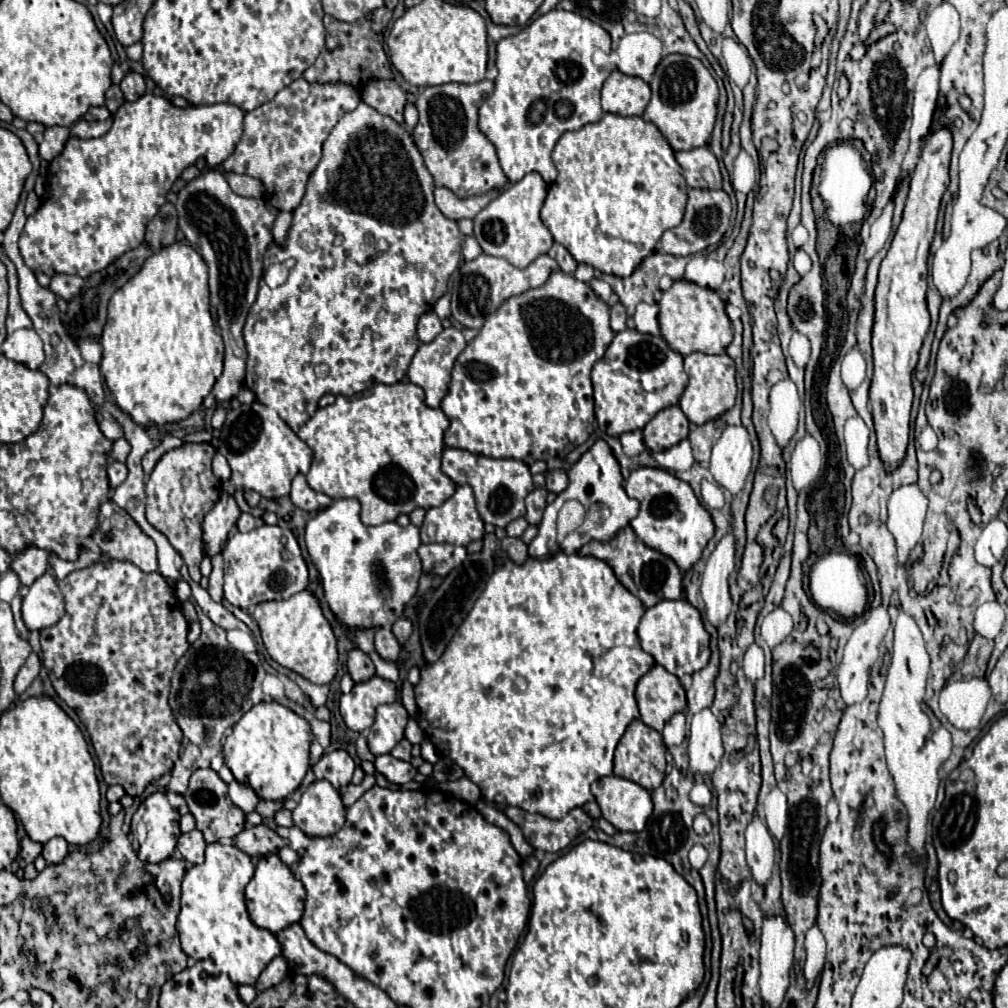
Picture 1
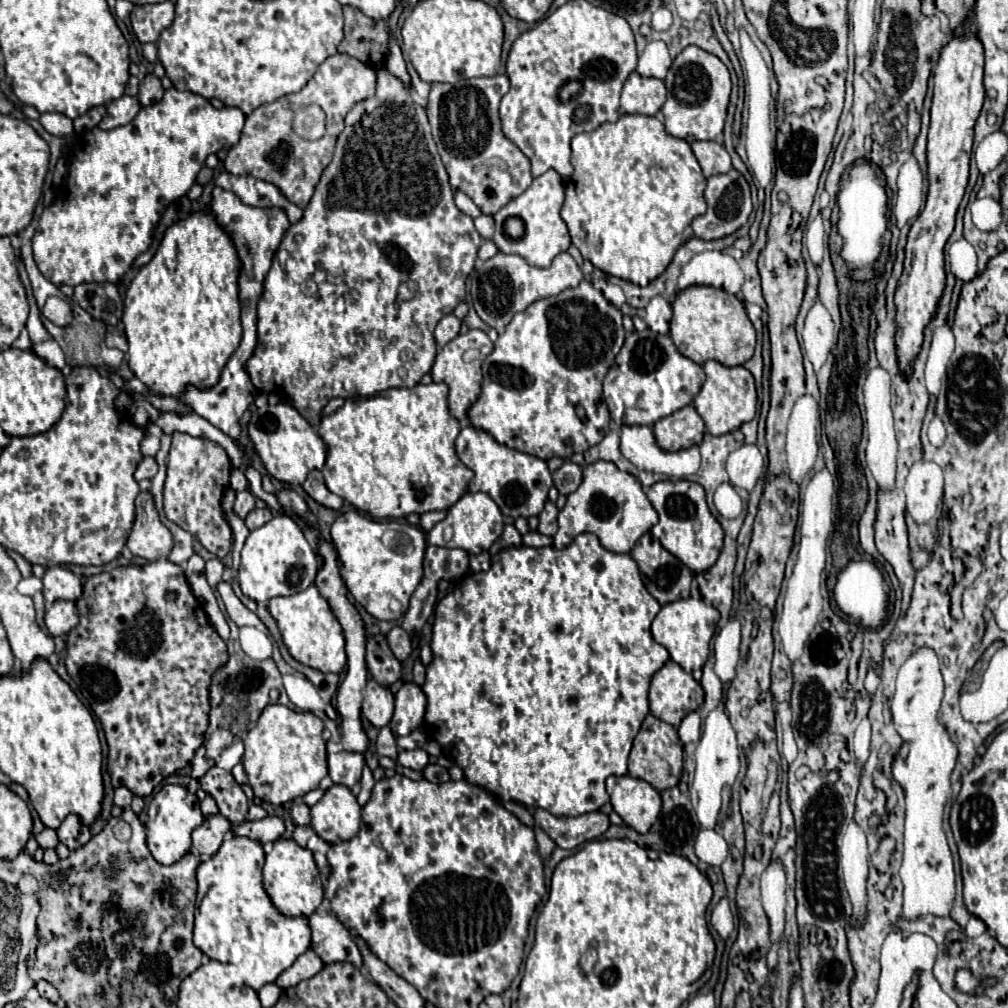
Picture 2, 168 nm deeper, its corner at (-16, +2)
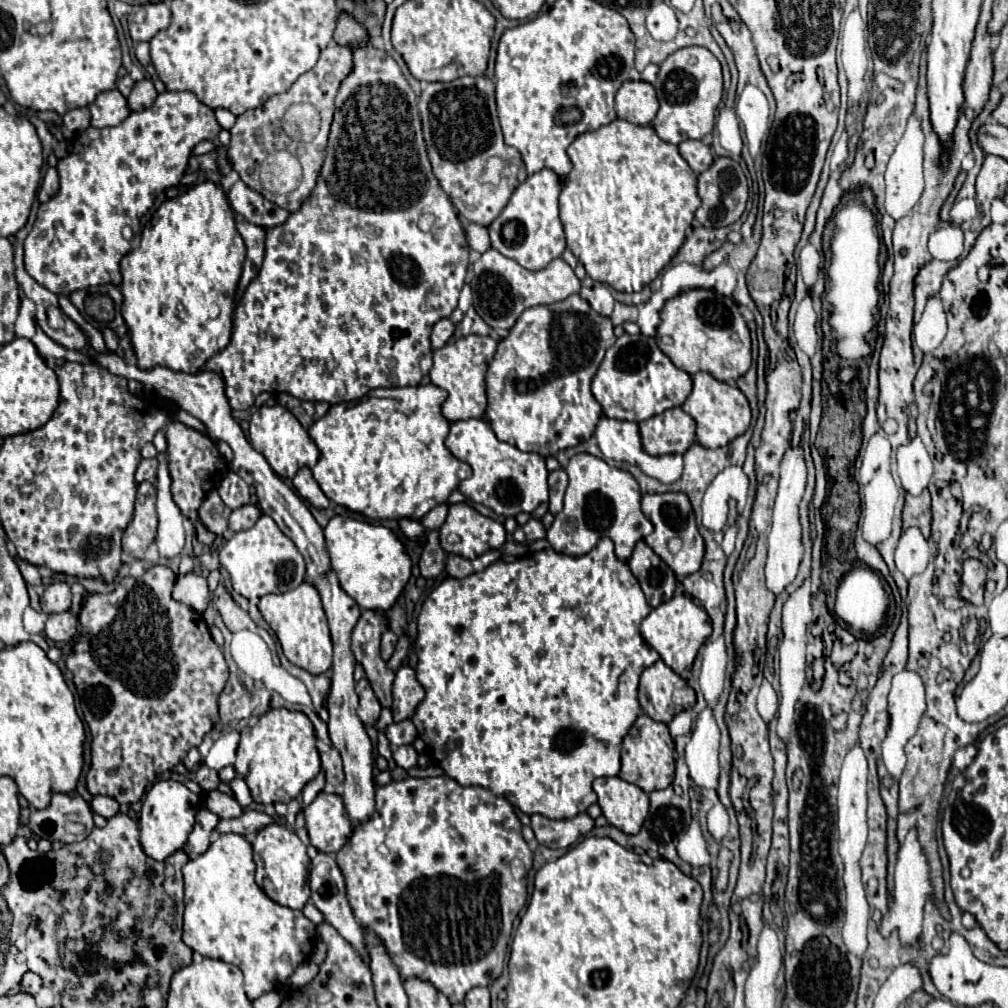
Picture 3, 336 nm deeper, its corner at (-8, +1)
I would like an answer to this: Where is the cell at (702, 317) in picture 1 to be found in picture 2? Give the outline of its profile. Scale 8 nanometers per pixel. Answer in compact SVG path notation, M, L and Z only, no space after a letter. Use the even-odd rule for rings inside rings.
M690 286L684 292L678 292L672 302L674 316L670 320L670 336L678 352L698 364L706 360L718 360L726 366L744 364L756 346L756 332L746 316L744 304L720 288L712 286Z

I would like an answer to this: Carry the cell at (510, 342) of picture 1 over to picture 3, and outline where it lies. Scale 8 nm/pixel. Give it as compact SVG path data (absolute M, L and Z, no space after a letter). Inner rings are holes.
M570 295L560 303L526 309L510 329L510 335L498 343L498 351L488 365L488 409L484 417L492 423L496 437L518 447L520 451L532 451L542 457L554 457L558 451L590 439L596 429L596 421L602 415L600 403L592 397L590 383L604 359L606 349L616 341L612 329L612 321L598 315L580 295Z

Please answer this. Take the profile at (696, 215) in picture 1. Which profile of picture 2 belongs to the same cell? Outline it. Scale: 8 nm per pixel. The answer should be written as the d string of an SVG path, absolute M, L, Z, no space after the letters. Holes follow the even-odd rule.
M730 170L728 174L718 174L718 176L708 178L708 186L706 186L704 196L708 202L708 210L706 210L706 214L694 218L690 224L696 238L702 238L706 242L720 240L724 236L734 234L738 228L742 228L748 222L748 216L752 212L750 186L738 170Z

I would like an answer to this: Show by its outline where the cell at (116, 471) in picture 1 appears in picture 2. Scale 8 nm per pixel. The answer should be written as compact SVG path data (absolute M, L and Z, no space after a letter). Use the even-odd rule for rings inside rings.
M142 458L140 464L138 464L138 468L136 468L136 472L134 472L134 478L136 478L136 482L150 480L156 472L158 472L156 460L154 458Z

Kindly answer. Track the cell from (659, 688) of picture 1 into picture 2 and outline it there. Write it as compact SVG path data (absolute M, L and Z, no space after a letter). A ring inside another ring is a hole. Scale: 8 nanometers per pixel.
M668 660L654 674L650 684L650 712L662 722L678 726L682 718L688 712L698 710L702 702L702 686L674 660Z

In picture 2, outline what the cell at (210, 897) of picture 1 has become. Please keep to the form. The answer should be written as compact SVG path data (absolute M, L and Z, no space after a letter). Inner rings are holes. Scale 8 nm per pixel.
M234 836L232 840L224 840L220 850L206 862L202 862L198 866L198 872L196 872L196 878L198 878L198 902L196 902L196 922L194 922L194 944L212 960L218 960L218 962L230 962L234 966L238 966L244 974L244 980L250 988L254 990L260 990L264 984L270 984L274 982L282 970L286 970L300 954L304 954L308 948L310 948L310 928L308 928L308 920L306 918L288 918L288 916L282 916L270 902L268 894L264 892L262 888L262 866L264 866L264 850L260 846L260 842L254 842L250 838L240 838L240 836Z

